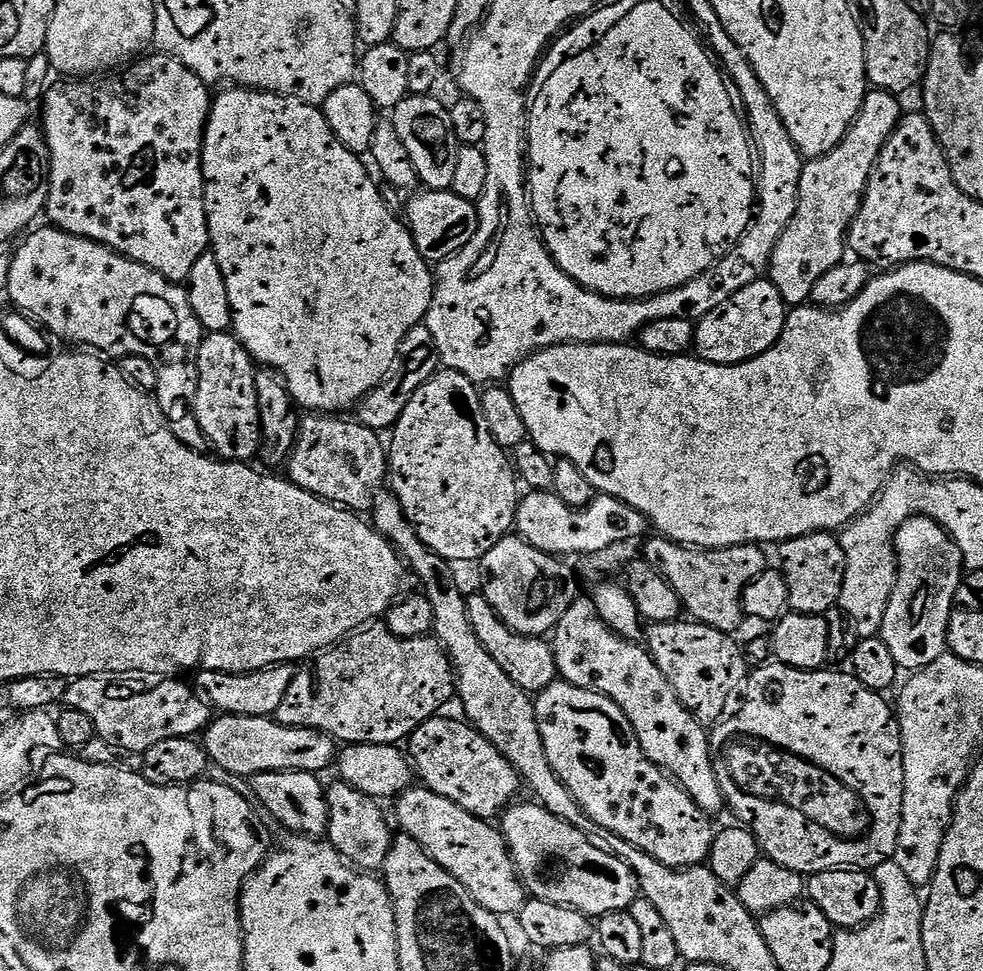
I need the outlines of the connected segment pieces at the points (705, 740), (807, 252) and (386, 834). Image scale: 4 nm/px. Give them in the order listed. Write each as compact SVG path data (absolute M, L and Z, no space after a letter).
M590 598L574 600L551 633L550 643L557 662L558 676L563 683L573 684L582 690L590 690L610 698L610 702L614 702L614 706L618 706L618 710L626 714L630 726L634 726L638 746L642 746L650 762L664 769L681 788L686 790L686 794L690 794L690 798L694 798L694 802L703 812L717 814L716 812L725 811L724 795L718 786L718 778L714 774L712 765L709 733L705 725L699 724L690 714L690 710L682 706L678 694L674 694L674 686L666 682L666 674L658 670L647 647L624 640L613 628L609 628L608 623L600 616L596 603Z
M870 90L864 95L862 110L850 130L825 156L809 159L798 182L798 206L790 226L774 246L772 262L768 265L767 279L778 286L784 303L804 306L812 299L812 291L828 270L845 263L848 231L864 201L870 174L882 154L882 146L894 134L902 115L895 95L890 92Z
M343 782L328 784L328 834L327 843L333 844L340 855L357 870L372 874L383 869L386 854L390 854L393 829L388 829L388 820L384 817L381 801L373 796L354 790L354 786Z

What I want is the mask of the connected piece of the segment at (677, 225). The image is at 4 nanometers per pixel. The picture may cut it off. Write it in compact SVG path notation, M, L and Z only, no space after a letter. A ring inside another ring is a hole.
M604 50L596 52L596 56L584 56L584 60L576 60L576 64L564 64L564 68L553 76L553 81L545 84L532 118L532 131L526 135L526 183L540 236L552 261L566 275L574 278L574 282L582 287L600 296L609 296L611 300L646 300L650 296L686 286L702 273L715 268L717 262L748 233L758 204L758 188L754 183L754 148L745 121L738 111L737 101L719 67L711 71L710 84L692 84L692 88L684 88L684 116L671 116L668 113L656 116L654 112L648 114L644 104L632 102L631 105L619 96L619 83L606 71L610 60L611 57Z

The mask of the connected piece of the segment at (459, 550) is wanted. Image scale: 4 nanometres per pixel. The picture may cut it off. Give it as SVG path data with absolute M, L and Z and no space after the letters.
M449 368L435 372L414 394L414 398L410 398L410 402L406 402L406 410L402 410L395 428L391 429L392 444L390 440L387 445L391 495L395 496L397 502L402 506L402 510L406 514L406 518L414 526L418 538L422 538L422 542L431 552L438 554L446 561L454 559L481 561L483 556L500 539L513 531L516 522L516 507L520 505L522 499L522 488L518 483L518 475L513 461L510 459L509 453L500 448L498 442L494 442L494 438L490 434L490 426L486 426L486 414L482 410L482 402L480 401L481 395L481 389L473 384L470 378L466 378L466 374L458 374Z

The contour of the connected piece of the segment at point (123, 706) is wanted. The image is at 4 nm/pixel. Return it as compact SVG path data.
M78 676L69 683L64 691L63 703L74 710L82 710L82 714L90 717L90 722L94 722L94 730L97 737L105 740L109 746L119 750L121 753L139 752L143 754L150 750L150 746L158 746L158 742L166 742L166 738L189 738L203 733L204 729L212 723L214 719L214 709L203 695L191 683L183 684L180 678L164 678L159 681L157 688L152 688L149 692L136 692L133 696L123 696L116 689L116 684L112 678L104 676Z

